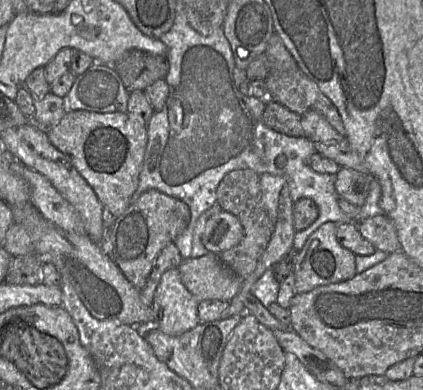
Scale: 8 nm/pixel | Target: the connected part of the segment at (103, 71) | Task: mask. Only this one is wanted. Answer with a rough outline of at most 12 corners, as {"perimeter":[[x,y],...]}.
{"perimeter":[[94,61],[76,76],[65,112],[128,113],[114,67]]}

